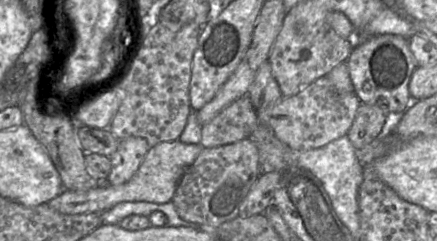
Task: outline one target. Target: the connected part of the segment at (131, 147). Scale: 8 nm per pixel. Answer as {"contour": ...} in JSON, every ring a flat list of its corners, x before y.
{"contour":[[130,136,119,141,119,146,111,156,111,171,107,184,116,186,127,182,138,170,150,146,140,137]]}

